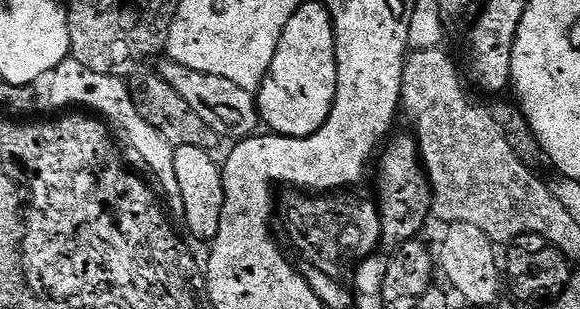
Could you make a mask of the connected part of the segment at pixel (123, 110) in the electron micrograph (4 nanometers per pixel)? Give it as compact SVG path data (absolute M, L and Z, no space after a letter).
M68 57L63 63L56 65L54 71L45 76L44 82L37 88L36 99L39 104L47 103L50 107L58 107L61 103L79 103L82 107L91 107L92 110L99 111L99 113L94 113L101 116L107 124L115 123L122 130L123 137L130 142L131 149L146 162L147 169L158 178L157 186L160 188L165 210L171 216L178 217L183 214L184 198L181 197L173 161L175 146L168 142L156 128L148 125L148 121L144 121L144 117L140 117L130 96L130 88L125 78L104 73L92 73L92 69L84 69L84 65L80 65L80 61Z

